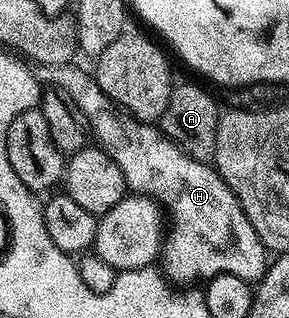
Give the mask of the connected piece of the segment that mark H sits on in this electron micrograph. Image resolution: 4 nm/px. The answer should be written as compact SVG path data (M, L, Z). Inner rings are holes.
M37 66L34 74L41 84L55 85L59 90L70 93L70 97L74 97L82 113L86 113L86 121L90 121L92 139L116 162L118 169L122 169L129 192L146 195L166 207L168 203L176 221L177 235L173 239L171 236L162 253L162 263L168 266L167 274L174 275L178 279L192 279L188 281L198 281L196 280L198 278L207 281L216 275L233 275L249 281L263 280L264 272L267 271L270 262L269 252L261 243L258 233L254 233L254 225L250 225L238 197L230 189L230 185L222 181L215 166L191 159L176 143L163 135L159 126L141 123L139 119L134 119L125 113L110 97L106 97L106 93L102 93L102 89L89 72L87 75L82 68L76 66Z

